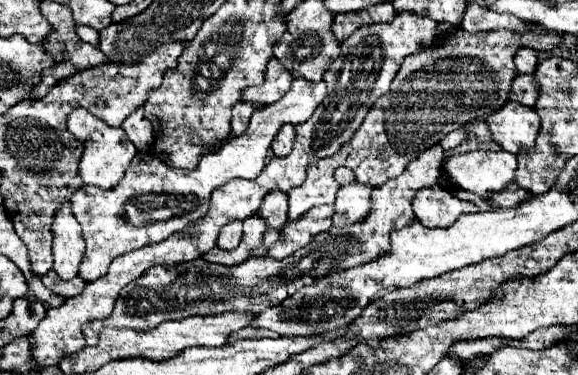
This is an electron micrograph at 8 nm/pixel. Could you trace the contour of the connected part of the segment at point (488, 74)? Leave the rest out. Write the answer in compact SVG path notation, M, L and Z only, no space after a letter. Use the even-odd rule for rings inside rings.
M540 25L538 29L522 35L504 29L470 33L458 27L454 29L454 33L450 33L450 41L446 41L446 45L438 45L438 49L422 49L408 55L390 85L392 93L380 97L372 105L372 109L366 113L366 121L358 127L354 137L346 145L342 145L336 155L310 165L306 181L300 187L290 189L288 223L300 219L308 209L316 205L334 203L338 185L332 179L332 173L336 167L344 165L354 171L358 183L370 183L372 187L378 187L384 181L398 177L410 161L414 161L428 147L436 145L456 127L480 117L482 113L494 113L504 107L508 103L510 83L516 75L512 63L514 53L522 45L534 47L538 51L554 49L562 43L560 37L562 33L546 31Z

